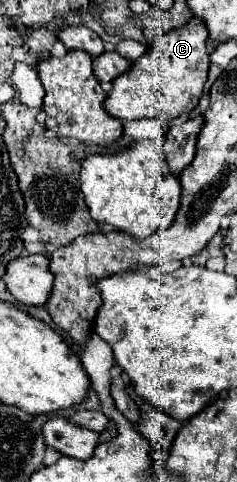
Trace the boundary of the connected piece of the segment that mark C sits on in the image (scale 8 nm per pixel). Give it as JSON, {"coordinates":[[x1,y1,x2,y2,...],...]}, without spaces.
{"coordinates":[[187,23,156,37,143,57,133,61,131,69,113,83,113,91,105,99,105,109,117,119,143,119,159,117,171,121,183,113,191,113,209,73,207,27,203,23]]}

